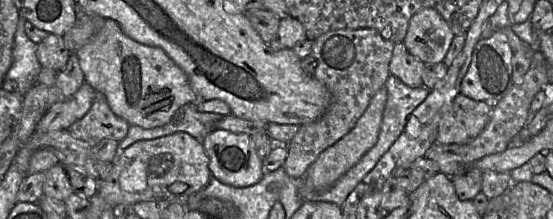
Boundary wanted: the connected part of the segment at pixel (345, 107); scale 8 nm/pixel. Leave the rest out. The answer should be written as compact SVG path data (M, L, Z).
M374 28L339 29L313 40L310 55L317 61L314 77L328 89L331 102L320 118L301 125L300 130L288 143L284 168L290 177L302 179L317 157L355 126L374 94L390 75L389 63L394 45L395 43L383 38Z

